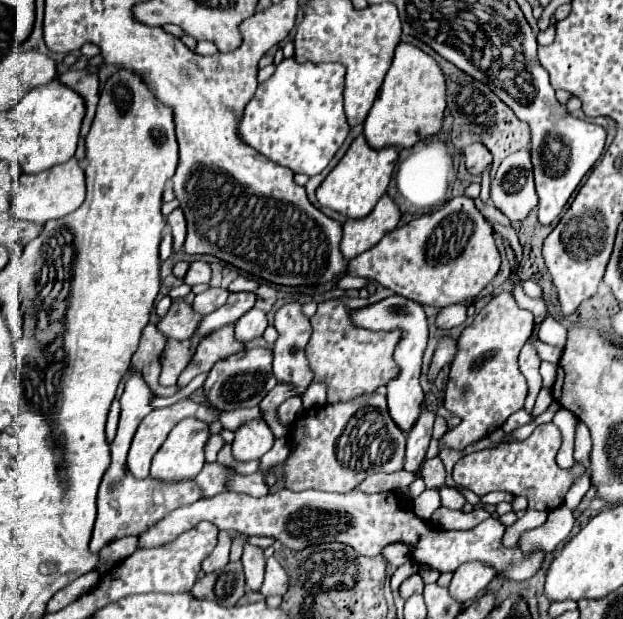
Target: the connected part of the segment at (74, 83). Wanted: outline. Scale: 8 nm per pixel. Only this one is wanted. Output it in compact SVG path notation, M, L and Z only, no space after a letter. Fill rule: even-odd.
M67 71L63 75L59 75L59 81L67 87L71 87L73 91L77 91L83 99L85 99L85 119L83 119L83 127L81 127L81 137L85 137L89 133L93 115L95 115L95 107L99 101L99 79L97 73L91 71Z

